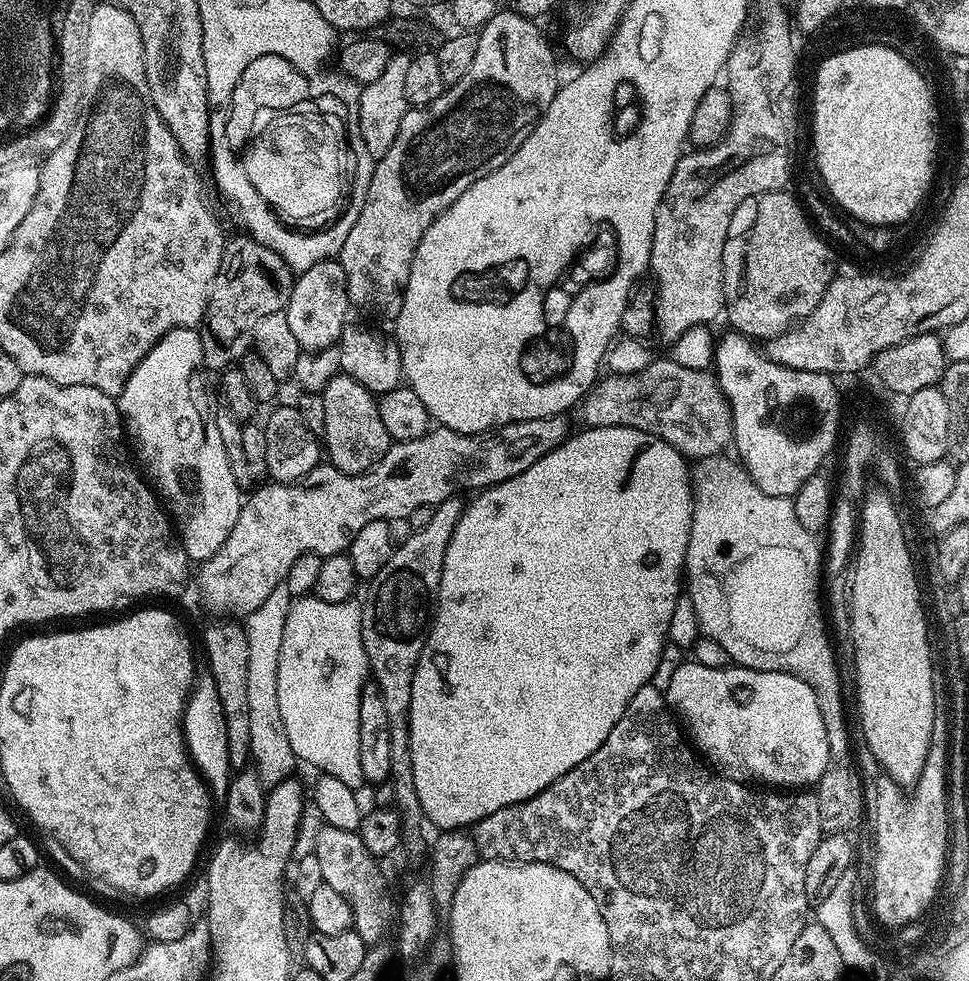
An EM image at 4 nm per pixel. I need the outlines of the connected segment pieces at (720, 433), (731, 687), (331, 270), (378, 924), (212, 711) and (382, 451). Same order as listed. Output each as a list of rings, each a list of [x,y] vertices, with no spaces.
[[[669,358],[653,359],[652,364],[647,365],[640,373],[629,376],[608,374],[597,379],[591,390],[580,401],[579,412],[581,425],[584,428],[605,428],[606,426],[637,428],[662,438],[662,442],[674,446],[674,450],[678,450],[683,456],[693,461],[703,460],[706,456],[719,456],[725,451],[724,447],[727,444],[729,447],[733,443],[732,407],[728,404],[715,375],[708,370],[700,372],[684,369]]]
[[[687,662],[688,664],[680,664],[668,676],[668,685],[663,685],[662,691],[664,699],[668,702],[668,707],[674,713],[675,719],[682,725],[683,731],[686,733],[687,739],[694,745],[695,751],[709,765],[717,766],[721,764],[723,775],[730,780],[738,780],[741,782],[756,782],[752,780],[761,780],[764,786],[779,786],[784,790],[804,790],[809,786],[819,784],[822,774],[830,767],[830,753],[828,751],[828,730],[830,725],[822,718],[822,710],[818,706],[818,698],[814,694],[814,690],[802,678],[798,678],[789,672],[763,672],[762,670],[754,670],[741,668],[739,666],[729,666],[726,668],[711,668],[710,666],[702,666],[695,662]]]
[[[339,259],[320,260],[310,266],[310,270],[299,273],[287,293],[283,311],[301,352],[317,352],[333,347],[339,341],[350,313],[346,270],[342,270]]]
[[[326,824],[318,831],[317,842],[314,843],[314,859],[322,870],[324,884],[330,890],[338,890],[342,898],[348,900],[352,911],[352,928],[369,946],[381,943],[388,932],[388,927],[394,924],[394,900],[384,889],[386,873],[378,863],[377,857],[366,850],[359,831],[338,830],[336,824]]]
[[[207,672],[196,678],[187,706],[184,708],[184,739],[192,763],[208,785],[211,795],[215,799],[223,799],[232,777],[229,742],[226,739],[226,724],[217,686]]]
[[[343,374],[330,378],[322,393],[326,406],[326,426],[322,448],[327,463],[353,476],[367,472],[386,454],[390,437],[378,414],[378,400],[362,382]]]

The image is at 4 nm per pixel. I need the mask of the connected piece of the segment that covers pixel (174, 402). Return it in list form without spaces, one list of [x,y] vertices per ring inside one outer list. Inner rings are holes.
[[[175,328],[138,362],[118,397],[127,439],[136,440],[139,467],[166,504],[168,499],[180,545],[192,562],[209,560],[222,550],[222,542],[230,538],[230,530],[238,522],[242,503],[242,485],[230,470],[218,434],[207,375],[199,331]]]

